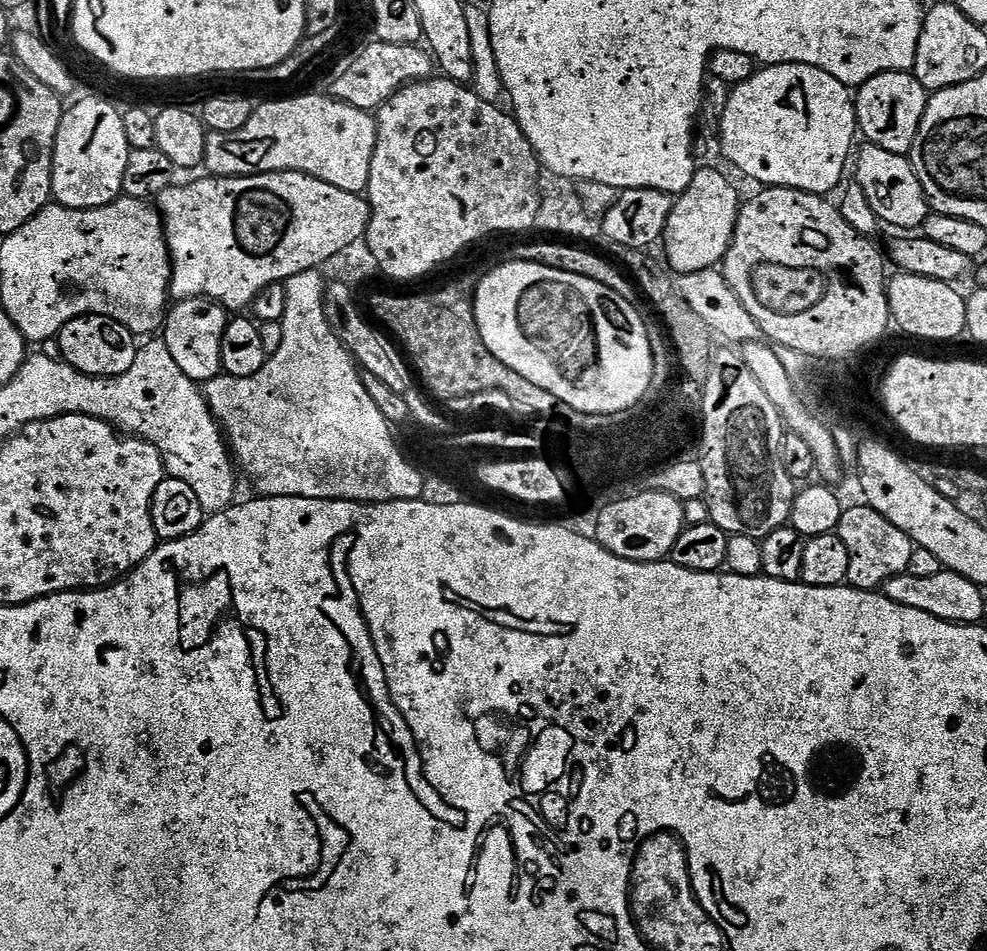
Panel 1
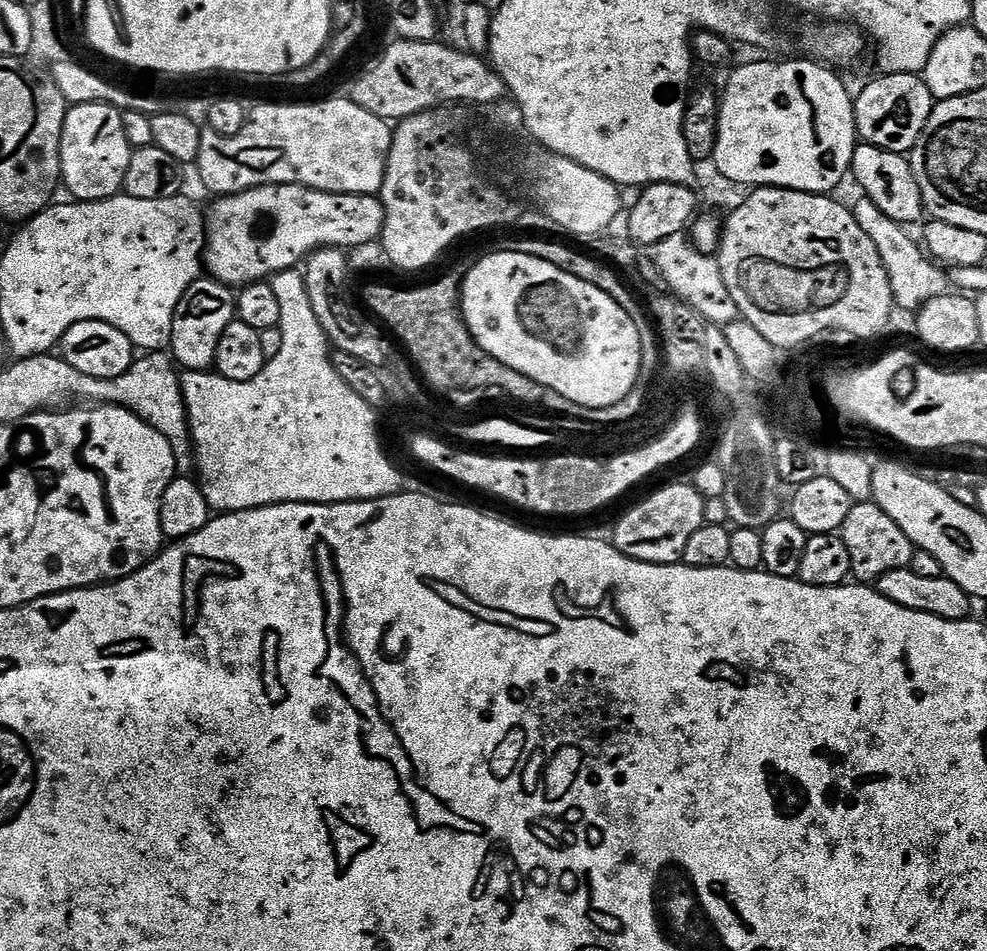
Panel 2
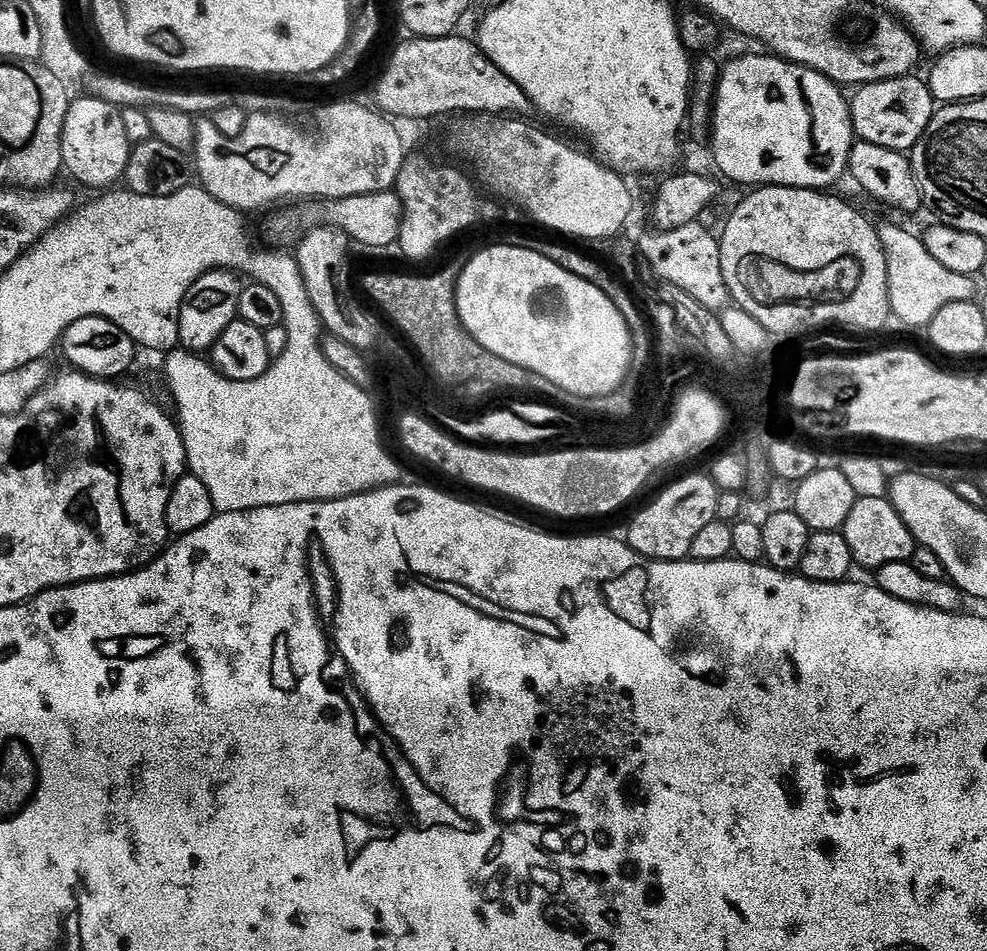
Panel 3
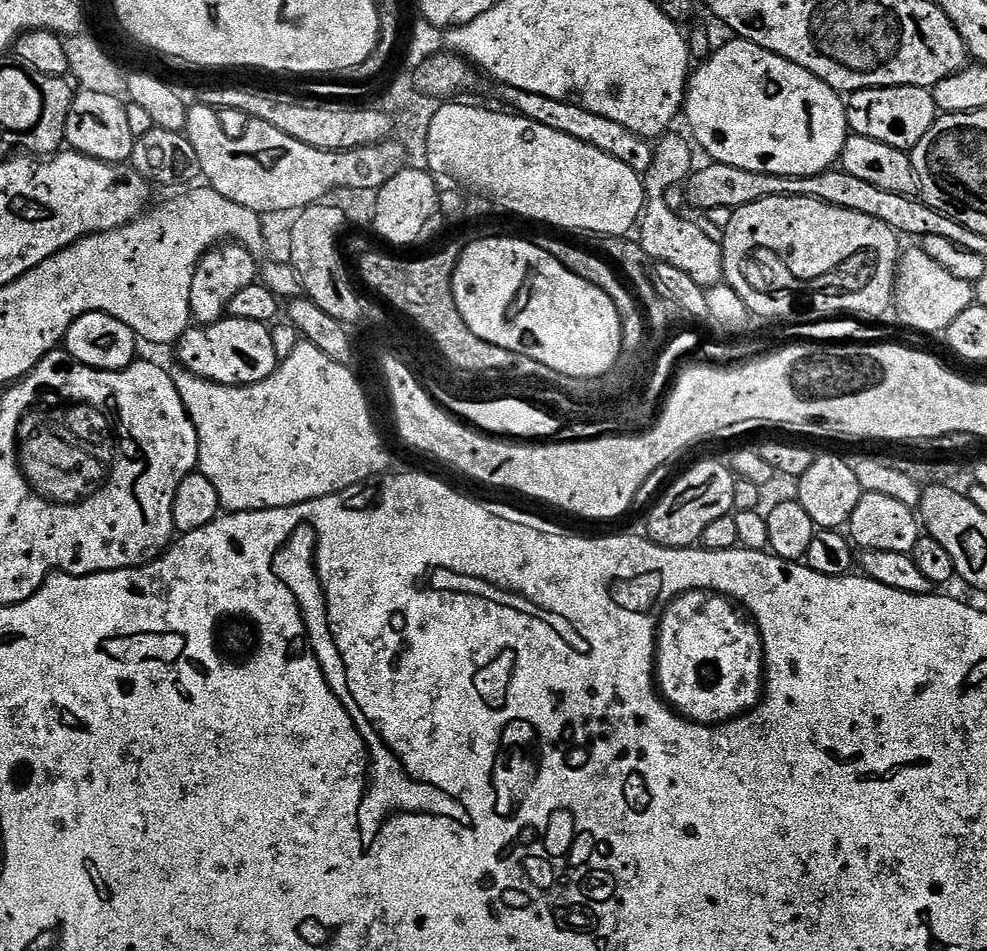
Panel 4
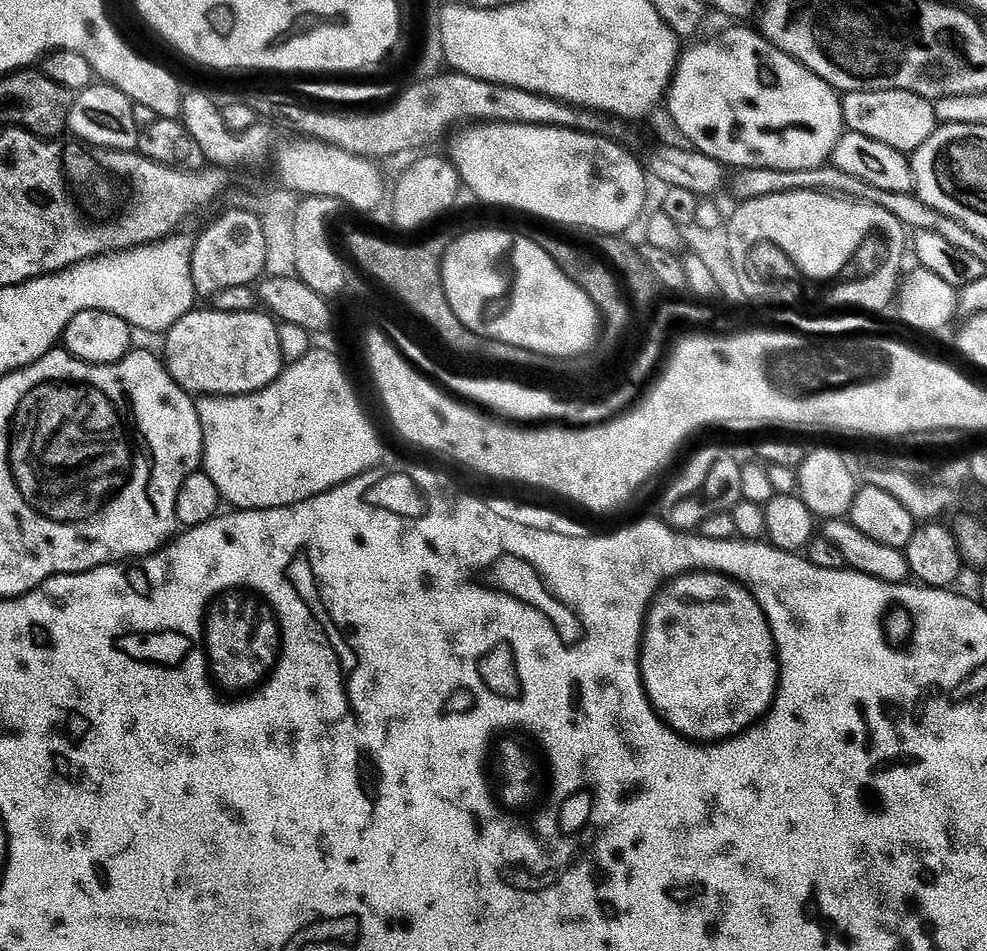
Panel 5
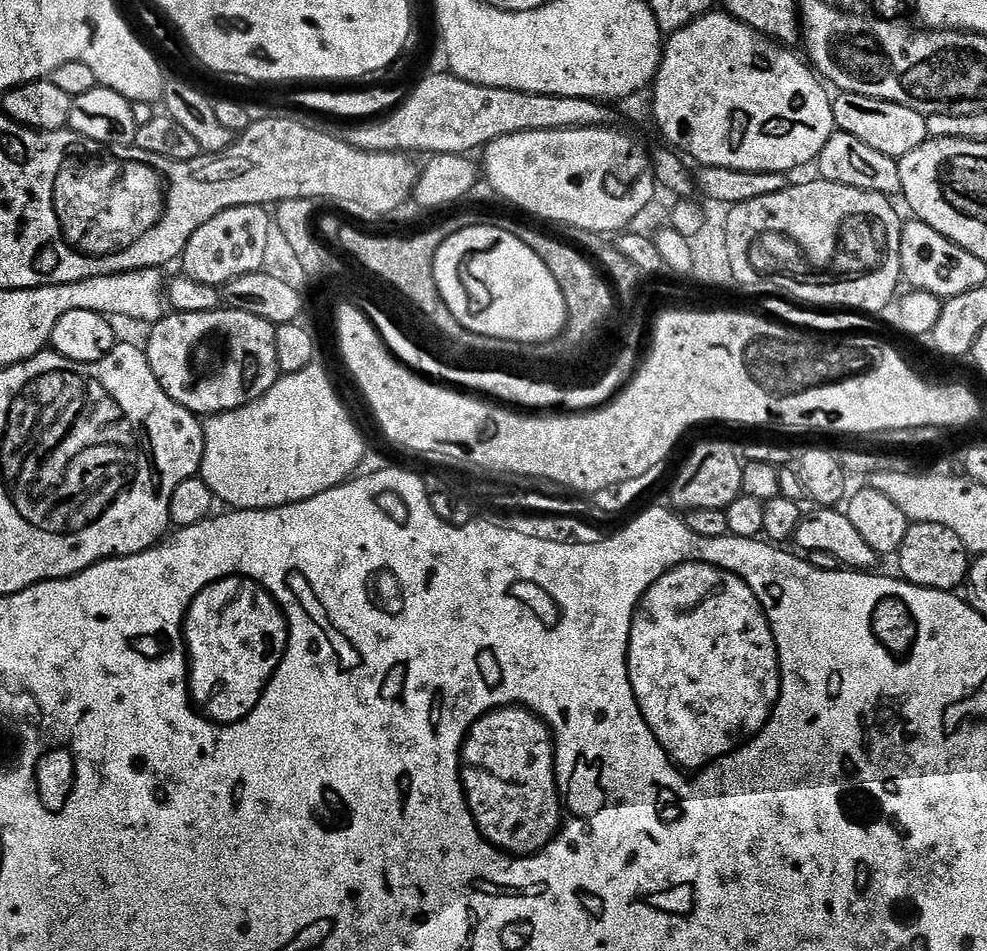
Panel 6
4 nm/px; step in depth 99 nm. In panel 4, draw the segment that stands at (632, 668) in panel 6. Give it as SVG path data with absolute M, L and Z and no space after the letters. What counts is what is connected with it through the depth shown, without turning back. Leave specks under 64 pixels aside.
M684 592L680 596L675 596L669 604L663 605L658 619L652 624L652 633L656 635L652 655L655 687L664 703L673 712L683 716L685 720L690 720L694 724L724 724L727 720L735 720L737 716L743 716L744 713L752 711L760 703L764 674L764 647L760 645L760 634L756 631L755 624L749 622L745 613L728 597L722 596L718 592Z

